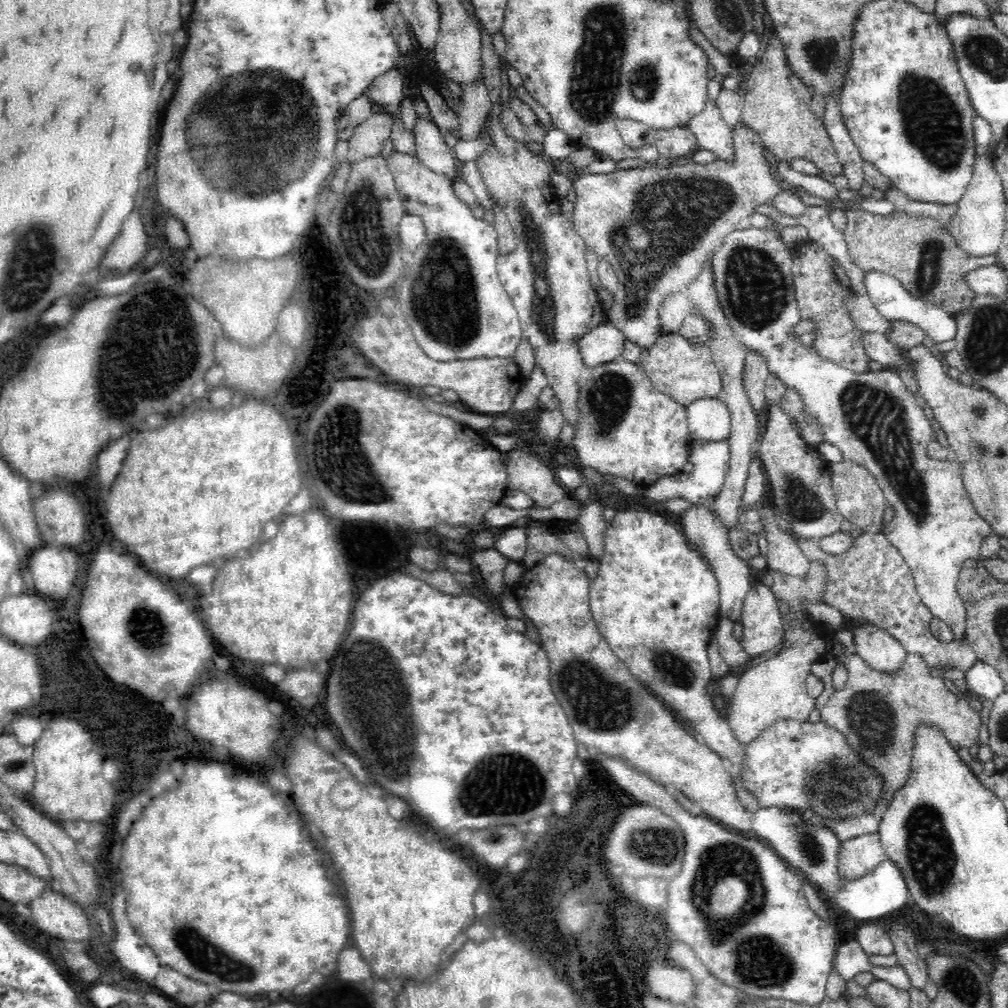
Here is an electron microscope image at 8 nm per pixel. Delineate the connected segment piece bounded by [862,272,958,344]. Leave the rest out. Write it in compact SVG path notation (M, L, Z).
M864 272L864 288L866 288L866 296L872 300L874 308L880 310L880 314L884 318L888 318L890 322L908 322L916 328L920 328L928 338L932 338L934 342L946 342L946 340L954 340L958 334L958 322L952 314L944 312L936 302L926 300L926 298L914 298L908 290L904 290L902 282L890 274L884 272Z

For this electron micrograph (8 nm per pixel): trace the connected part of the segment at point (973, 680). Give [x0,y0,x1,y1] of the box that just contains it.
[966,662,1006,700]

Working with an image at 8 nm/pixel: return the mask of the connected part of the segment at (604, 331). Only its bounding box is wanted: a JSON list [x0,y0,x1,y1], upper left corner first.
[578,322,626,370]

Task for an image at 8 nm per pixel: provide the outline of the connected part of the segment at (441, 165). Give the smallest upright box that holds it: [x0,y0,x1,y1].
[414,116,458,178]

